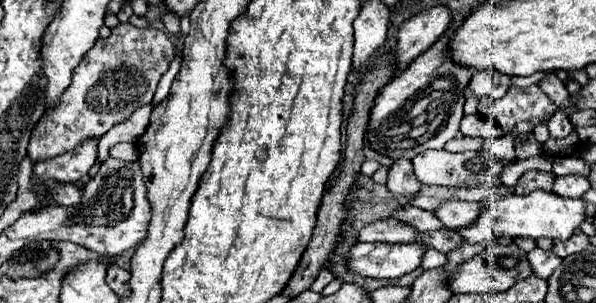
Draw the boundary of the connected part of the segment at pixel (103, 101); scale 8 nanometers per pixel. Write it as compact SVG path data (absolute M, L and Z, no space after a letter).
M118 24L108 38L100 38L72 72L72 84L58 108L42 116L28 146L32 162L78 148L90 138L102 138L112 126L126 122L134 110L152 102L158 80L174 60L174 44L162 30Z

